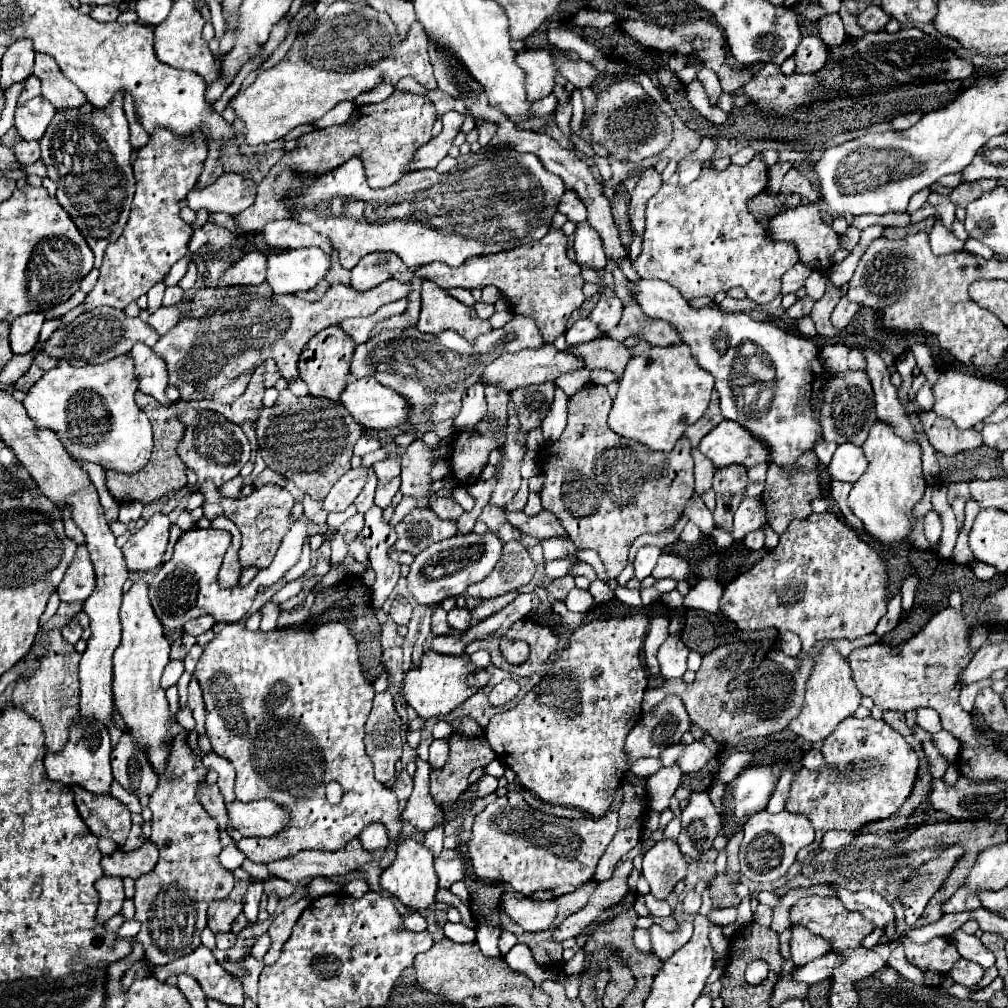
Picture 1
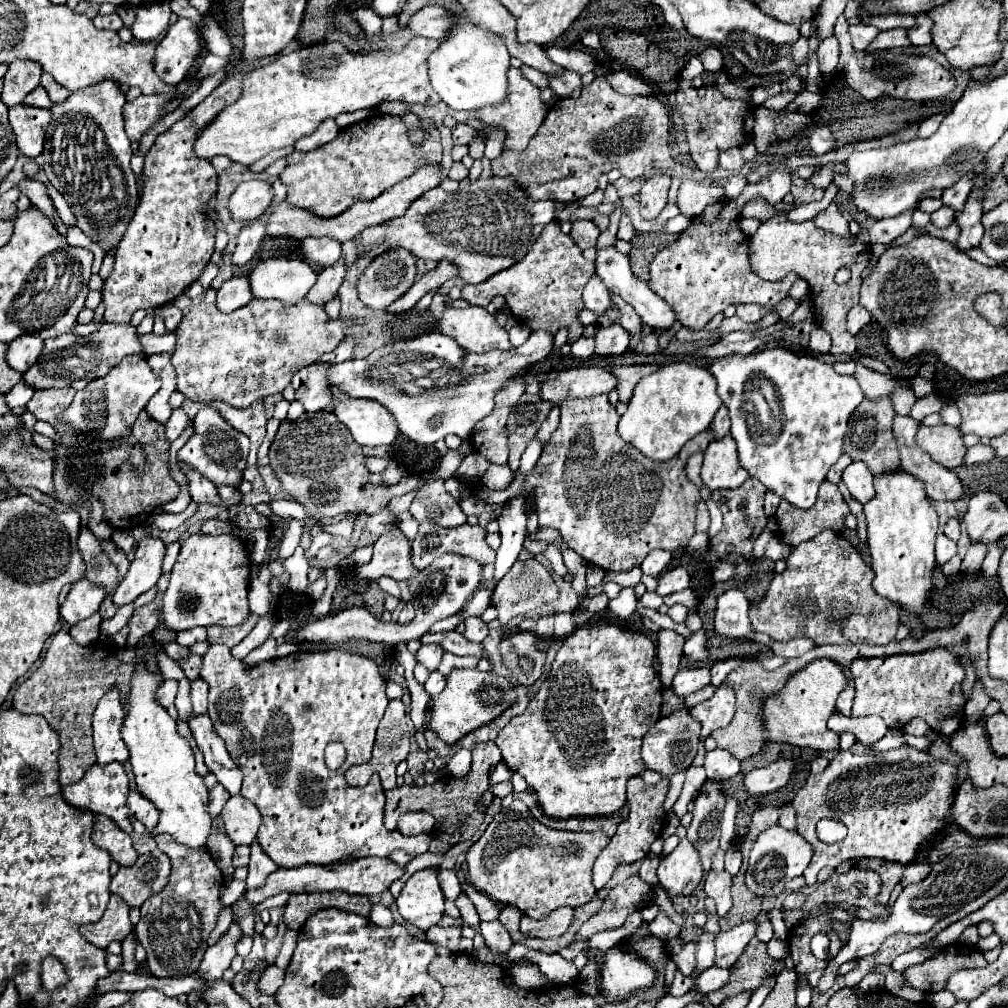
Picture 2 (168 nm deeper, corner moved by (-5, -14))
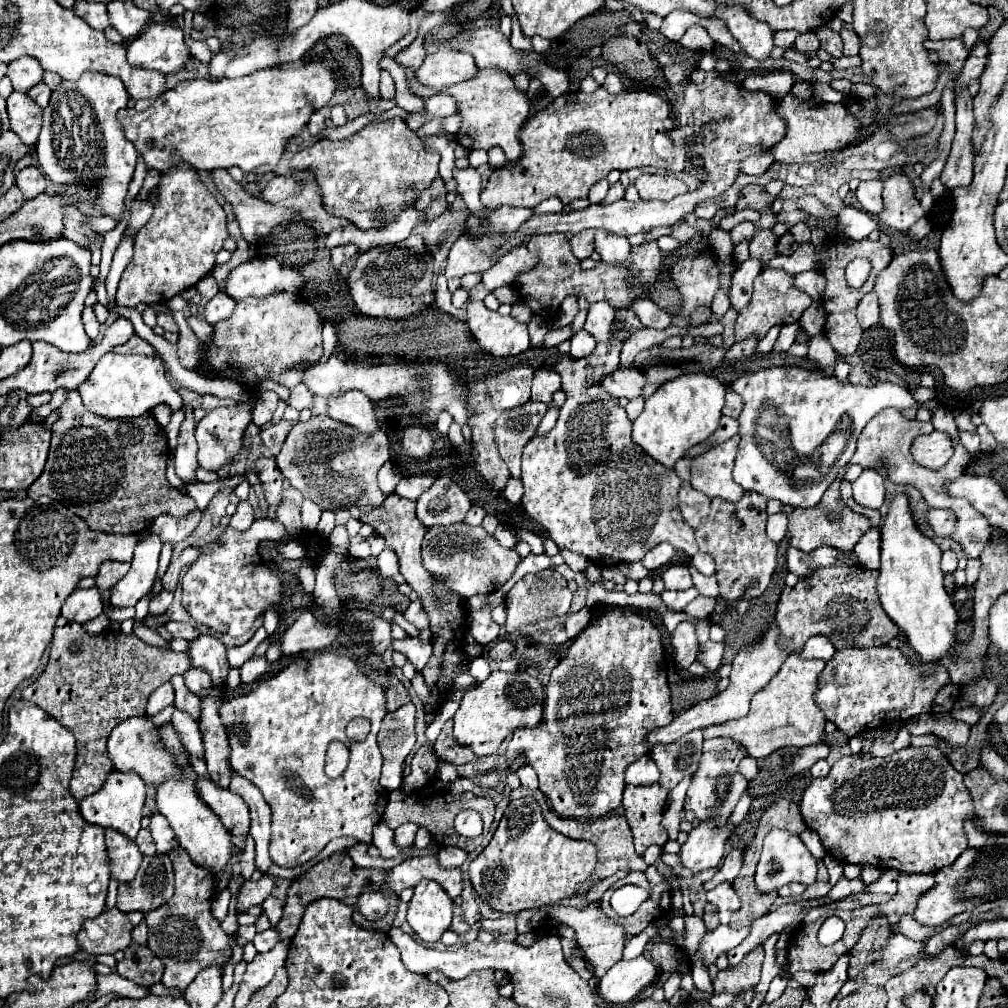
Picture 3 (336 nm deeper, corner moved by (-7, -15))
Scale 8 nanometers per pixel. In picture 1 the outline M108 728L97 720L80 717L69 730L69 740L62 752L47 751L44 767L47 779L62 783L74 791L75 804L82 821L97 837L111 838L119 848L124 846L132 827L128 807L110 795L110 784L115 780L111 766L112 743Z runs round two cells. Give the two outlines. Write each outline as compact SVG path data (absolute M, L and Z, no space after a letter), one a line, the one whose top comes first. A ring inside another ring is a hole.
M80 717L69 730L69 740L62 752L47 751L44 767L47 779L67 787L80 787L91 795L110 795L110 784L115 780L111 766L112 743L108 728L97 720Z
M71 787L82 821L97 837L111 838L119 848L124 846L132 827L128 807L111 795L91 795L80 787Z

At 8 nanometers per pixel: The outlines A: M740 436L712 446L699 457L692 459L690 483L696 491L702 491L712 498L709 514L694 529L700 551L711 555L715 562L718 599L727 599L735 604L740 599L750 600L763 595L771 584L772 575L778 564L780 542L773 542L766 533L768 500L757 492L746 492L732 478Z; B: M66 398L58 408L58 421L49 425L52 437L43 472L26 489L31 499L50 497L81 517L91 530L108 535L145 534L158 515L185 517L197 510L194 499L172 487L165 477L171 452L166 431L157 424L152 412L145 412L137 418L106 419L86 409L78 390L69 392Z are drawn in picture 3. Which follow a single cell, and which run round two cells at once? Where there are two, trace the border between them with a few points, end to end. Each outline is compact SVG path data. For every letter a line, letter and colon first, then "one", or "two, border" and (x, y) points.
A: two, border (746, 492), (734, 502), (720, 497), (712, 498)
B: one

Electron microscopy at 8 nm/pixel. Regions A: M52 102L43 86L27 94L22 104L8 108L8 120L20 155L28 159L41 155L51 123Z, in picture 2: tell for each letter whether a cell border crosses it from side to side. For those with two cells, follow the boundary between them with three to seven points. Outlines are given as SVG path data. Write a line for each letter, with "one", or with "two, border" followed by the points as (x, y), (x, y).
A: two, border (22, 104), (36, 106), (49, 109)

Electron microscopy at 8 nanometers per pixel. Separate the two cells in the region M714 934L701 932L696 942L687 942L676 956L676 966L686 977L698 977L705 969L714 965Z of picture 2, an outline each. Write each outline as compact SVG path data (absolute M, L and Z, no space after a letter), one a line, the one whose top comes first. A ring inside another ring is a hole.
M701 932L696 942L698 943L697 952L696 952L696 971L694 971L694 977L702 974L705 969L710 968L714 965L714 956L715 956L715 941L716 937L714 934L708 934Z
M687 942L681 953L676 956L676 966L678 970L683 973L683 976L694 977L694 971L696 971L696 952L698 943L697 942Z

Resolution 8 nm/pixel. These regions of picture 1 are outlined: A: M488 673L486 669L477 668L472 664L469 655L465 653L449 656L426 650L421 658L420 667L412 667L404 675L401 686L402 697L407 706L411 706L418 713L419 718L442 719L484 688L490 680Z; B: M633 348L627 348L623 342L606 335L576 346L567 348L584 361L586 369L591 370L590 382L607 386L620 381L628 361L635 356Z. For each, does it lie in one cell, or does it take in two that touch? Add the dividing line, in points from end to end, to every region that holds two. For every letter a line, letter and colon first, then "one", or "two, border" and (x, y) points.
A: one
B: two, border (591, 371), (597, 367), (609, 369), (617, 380)

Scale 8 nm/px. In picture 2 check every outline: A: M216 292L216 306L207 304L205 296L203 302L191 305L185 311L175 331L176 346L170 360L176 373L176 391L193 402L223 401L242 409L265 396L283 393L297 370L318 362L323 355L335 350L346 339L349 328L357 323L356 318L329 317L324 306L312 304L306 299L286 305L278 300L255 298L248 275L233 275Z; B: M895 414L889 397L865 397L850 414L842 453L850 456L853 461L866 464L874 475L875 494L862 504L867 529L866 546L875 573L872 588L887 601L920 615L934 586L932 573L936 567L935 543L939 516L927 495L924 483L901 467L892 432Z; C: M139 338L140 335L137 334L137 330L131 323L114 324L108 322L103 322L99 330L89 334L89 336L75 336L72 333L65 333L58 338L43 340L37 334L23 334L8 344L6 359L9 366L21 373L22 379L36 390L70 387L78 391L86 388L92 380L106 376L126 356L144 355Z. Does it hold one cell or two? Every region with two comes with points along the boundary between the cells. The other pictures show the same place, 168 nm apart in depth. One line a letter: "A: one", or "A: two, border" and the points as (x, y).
A: two, border (253, 298), (230, 312), (223, 312), (216, 305)
B: two, border (901, 469), (885, 471), (874, 475)
C: two, border (44, 340), (40, 354), (22, 375)

